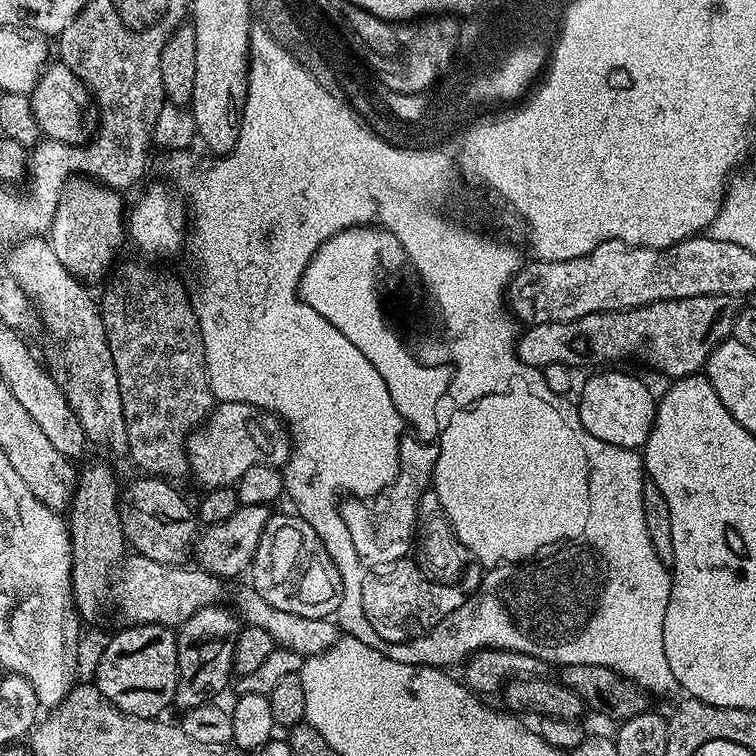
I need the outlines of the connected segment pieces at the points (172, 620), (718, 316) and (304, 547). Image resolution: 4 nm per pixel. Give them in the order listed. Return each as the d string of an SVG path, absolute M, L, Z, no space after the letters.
M137 554L129 555L122 564L124 593L120 596L120 616L124 619L123 623L128 626L133 624L179 626L194 614L198 614L198 610L219 605L223 601L220 599L224 596L225 581L199 567L188 567L154 562Z
M695 296L694 298L678 298L677 300L663 300L662 302L650 302L646 306L638 306L637 308L625 308L622 312L591 312L586 314L586 318L574 318L570 322L558 322L551 320L550 322L542 322L541 324L527 325L519 333L516 341L516 357L526 366L534 366L543 370L555 363L560 363L571 370L584 368L587 364L596 364L592 366L608 366L611 360L645 360L652 368L657 368L660 372L665 372L668 378L679 378L681 376L695 376L708 363L708 356L712 353L713 348L717 348L724 340L729 339L733 335L736 326L736 314L738 311L737 301L731 296Z
M295 514L269 515L268 525L258 542L258 550L252 559L251 576L251 587L255 588L256 593L262 598L266 598L270 606L278 606L278 610L287 610L289 614L302 614L302 618L328 618L339 609L342 578L338 574L338 566L334 566L326 546L322 546L316 531L301 516Z

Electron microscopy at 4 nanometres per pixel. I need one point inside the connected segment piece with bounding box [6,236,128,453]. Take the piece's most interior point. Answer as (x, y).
(90, 383)

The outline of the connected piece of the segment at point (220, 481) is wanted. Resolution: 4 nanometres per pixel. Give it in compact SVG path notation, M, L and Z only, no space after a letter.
M221 399L213 407L202 427L188 437L188 471L191 479L201 484L201 489L227 488L235 486L252 466L270 464L287 465L289 456L293 455L294 445L289 429L275 412L265 412L253 404L230 402Z

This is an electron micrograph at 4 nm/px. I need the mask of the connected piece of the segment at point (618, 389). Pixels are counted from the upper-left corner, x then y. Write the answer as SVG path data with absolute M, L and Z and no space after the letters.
M596 370L592 377L580 388L580 405L574 408L579 419L588 434L602 442L610 443L611 446L630 448L635 450L643 449L644 443L652 429L652 423L656 417L657 397L636 376L628 372L608 372L612 370Z

